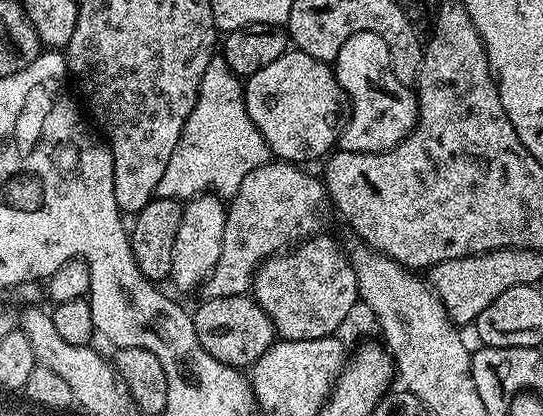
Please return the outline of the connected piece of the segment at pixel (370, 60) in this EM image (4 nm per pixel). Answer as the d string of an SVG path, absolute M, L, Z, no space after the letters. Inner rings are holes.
M356 32L338 50L334 61L336 80L342 86L347 103L352 103L352 117L343 125L338 148L341 152L389 152L412 132L418 115L418 96L409 85L398 82L390 62L390 50L382 38L373 32Z

